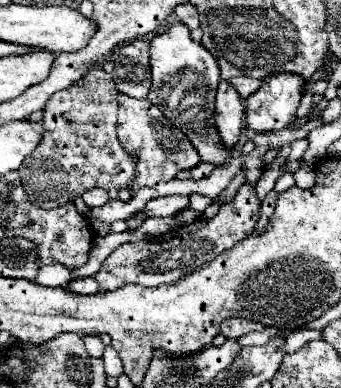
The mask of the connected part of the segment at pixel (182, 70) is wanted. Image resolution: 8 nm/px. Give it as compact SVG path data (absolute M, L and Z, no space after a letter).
M173 24L167 32L151 40L149 64L151 90L147 100L159 106L165 118L169 118L191 140L203 162L213 162L219 166L229 160L233 152L223 148L215 128L215 92L221 82L221 72L213 54L203 44L191 40L185 24Z

